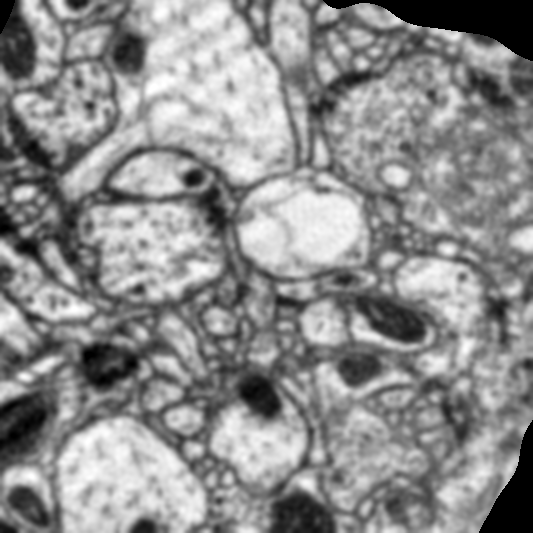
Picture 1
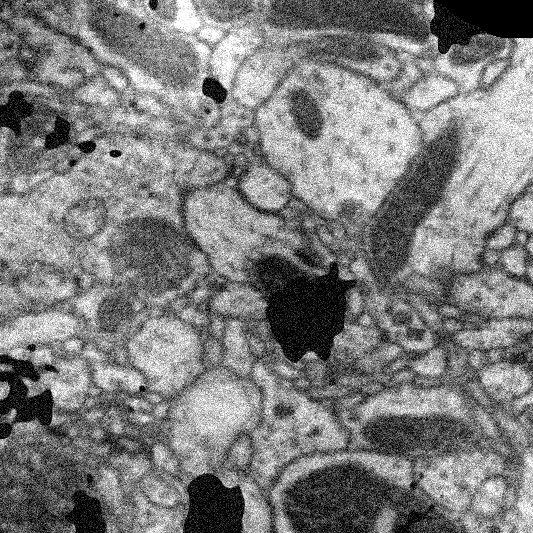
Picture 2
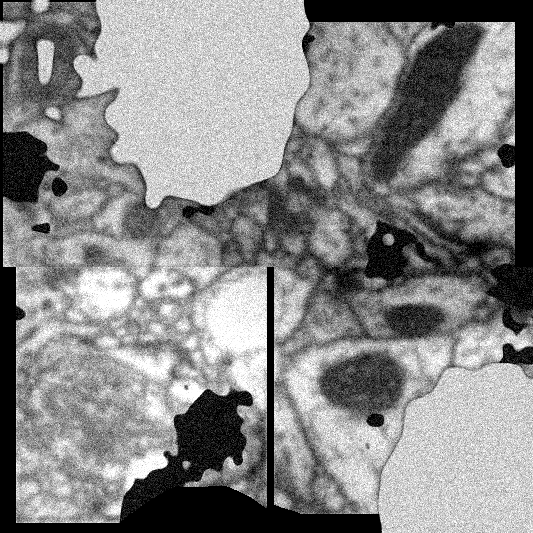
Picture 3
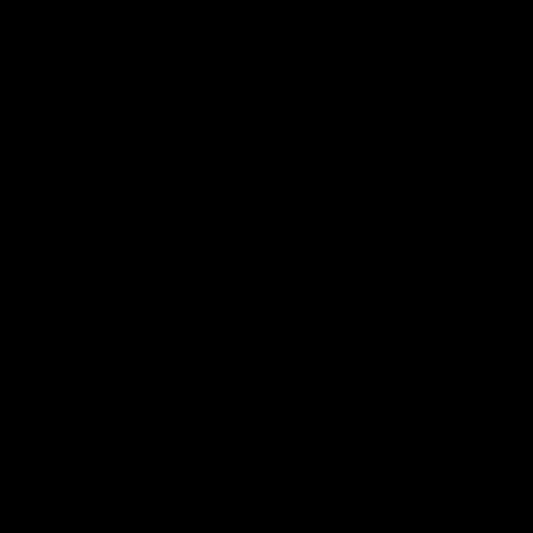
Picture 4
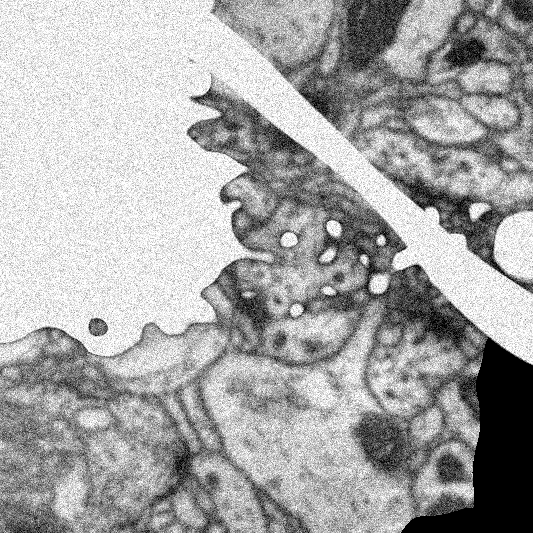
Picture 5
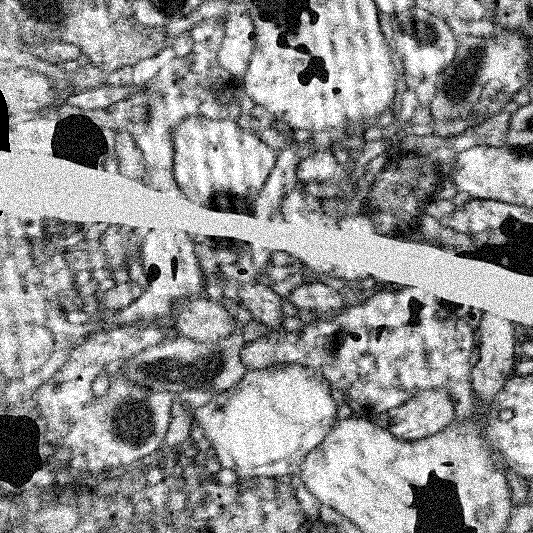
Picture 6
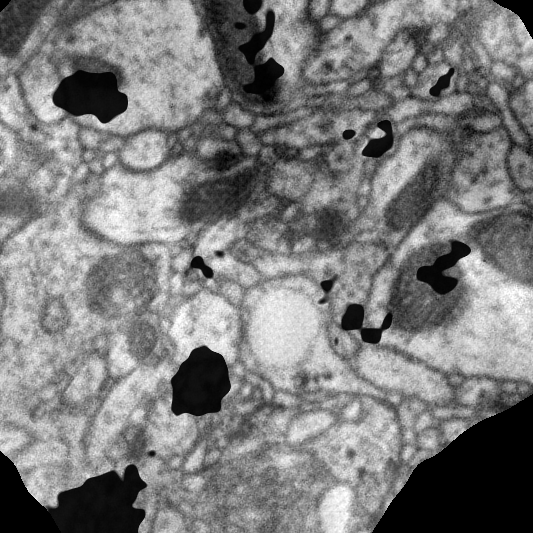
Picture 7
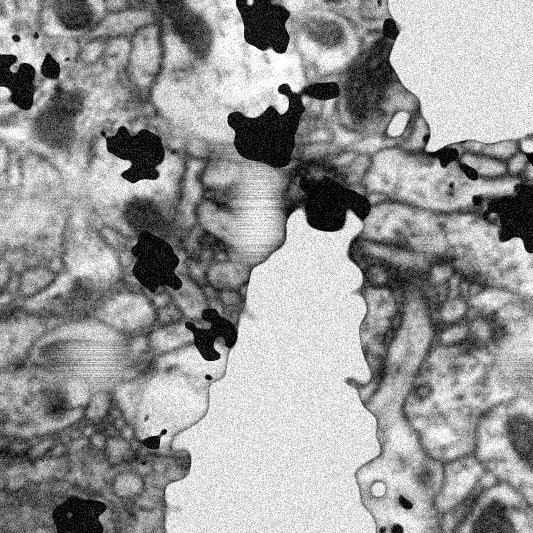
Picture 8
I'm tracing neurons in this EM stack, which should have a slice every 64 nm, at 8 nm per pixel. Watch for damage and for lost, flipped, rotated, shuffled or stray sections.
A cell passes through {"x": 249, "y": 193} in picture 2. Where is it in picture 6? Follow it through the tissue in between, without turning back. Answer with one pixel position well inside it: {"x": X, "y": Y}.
{"x": 322, "y": 166}

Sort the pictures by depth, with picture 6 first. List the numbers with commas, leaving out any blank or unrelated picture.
6, 8, 1, 5, 3, 7, 2

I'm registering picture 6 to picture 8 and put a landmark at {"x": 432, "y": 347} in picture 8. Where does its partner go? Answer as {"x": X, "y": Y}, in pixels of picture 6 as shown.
{"x": 514, "y": 375}

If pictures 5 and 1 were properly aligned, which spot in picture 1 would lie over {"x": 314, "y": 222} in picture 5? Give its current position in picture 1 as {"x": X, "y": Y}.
{"x": 118, "y": 275}

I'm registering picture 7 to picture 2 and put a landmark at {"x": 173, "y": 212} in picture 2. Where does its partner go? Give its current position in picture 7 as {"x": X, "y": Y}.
{"x": 102, "y": 241}

